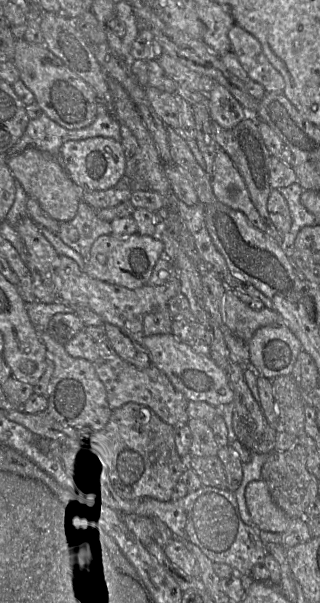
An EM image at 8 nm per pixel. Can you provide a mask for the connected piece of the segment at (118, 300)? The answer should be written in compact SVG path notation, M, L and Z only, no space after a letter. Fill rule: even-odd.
M58 256L54 261L54 282L58 300L70 307L84 306L98 314L105 323L120 328L133 337L141 337L144 317L160 308L167 308L168 301L180 293L178 276L160 286L144 285L136 289L128 289L91 278L82 271L76 261L67 256Z

